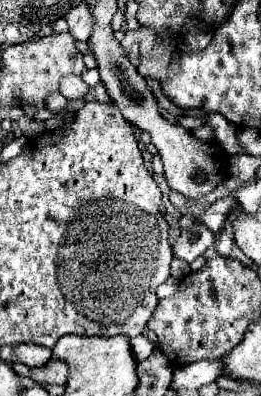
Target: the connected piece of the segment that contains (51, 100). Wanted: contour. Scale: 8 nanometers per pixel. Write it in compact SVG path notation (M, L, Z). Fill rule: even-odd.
M54 92L50 94L46 100L46 107L54 112L59 112L66 106L66 98L60 94L60 92Z

